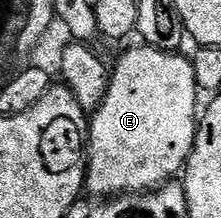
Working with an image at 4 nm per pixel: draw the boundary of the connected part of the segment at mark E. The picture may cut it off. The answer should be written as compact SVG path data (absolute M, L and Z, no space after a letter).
M141 46L134 48L131 52L126 52L118 60L118 65L113 65L110 74L110 86L104 102L88 120L88 159L86 161L86 183L84 185L87 193L91 192L94 198L113 198L131 192L144 192L162 187L163 184L173 181L174 176L183 171L186 167L186 161L190 159L190 152L194 148L194 135L198 132L200 123L200 108L197 108L200 89L196 82L194 65L189 59L186 60L178 52L161 52L159 48Z

